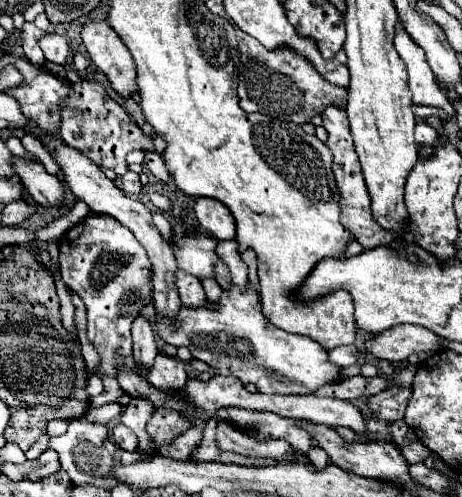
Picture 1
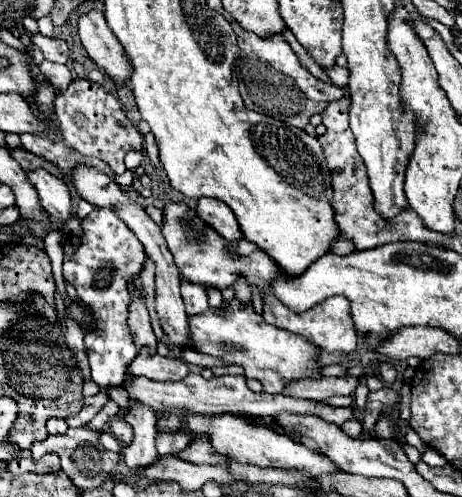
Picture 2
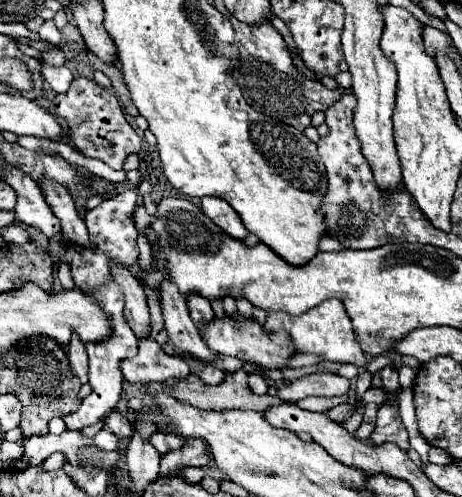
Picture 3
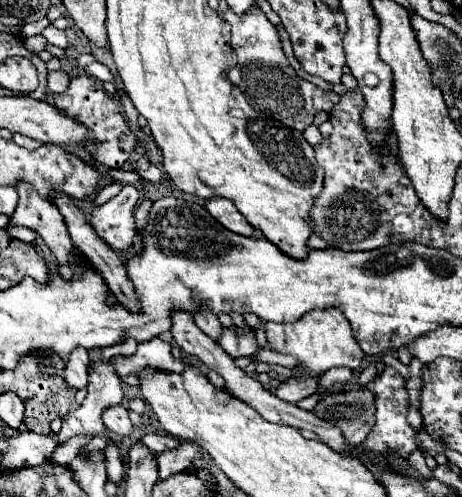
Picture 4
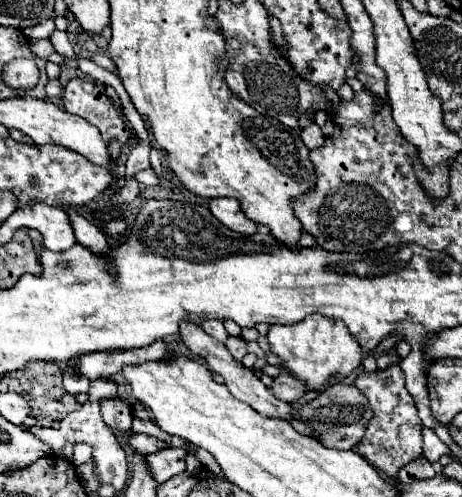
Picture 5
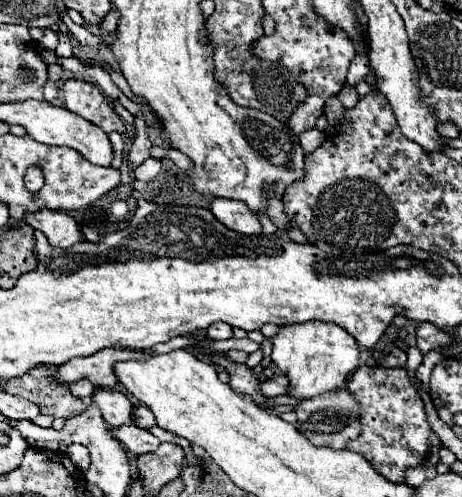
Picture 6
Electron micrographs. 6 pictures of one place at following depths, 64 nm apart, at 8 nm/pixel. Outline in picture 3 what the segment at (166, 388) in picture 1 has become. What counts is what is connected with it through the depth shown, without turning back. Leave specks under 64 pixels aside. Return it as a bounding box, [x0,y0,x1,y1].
[122,338,190,384]

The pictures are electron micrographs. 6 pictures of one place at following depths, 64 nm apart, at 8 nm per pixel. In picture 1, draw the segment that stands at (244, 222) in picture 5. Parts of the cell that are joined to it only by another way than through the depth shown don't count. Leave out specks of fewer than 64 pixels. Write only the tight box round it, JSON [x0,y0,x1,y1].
[194,198,236,240]

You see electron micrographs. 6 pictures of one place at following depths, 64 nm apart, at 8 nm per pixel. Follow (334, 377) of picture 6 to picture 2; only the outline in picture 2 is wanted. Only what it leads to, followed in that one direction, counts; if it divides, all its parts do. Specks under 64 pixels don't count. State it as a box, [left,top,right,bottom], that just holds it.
[262,288,356,354]

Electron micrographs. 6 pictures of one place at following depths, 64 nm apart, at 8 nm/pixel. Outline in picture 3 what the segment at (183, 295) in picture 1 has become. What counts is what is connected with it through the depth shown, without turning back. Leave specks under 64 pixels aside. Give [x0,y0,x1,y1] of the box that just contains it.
[186,292,214,322]

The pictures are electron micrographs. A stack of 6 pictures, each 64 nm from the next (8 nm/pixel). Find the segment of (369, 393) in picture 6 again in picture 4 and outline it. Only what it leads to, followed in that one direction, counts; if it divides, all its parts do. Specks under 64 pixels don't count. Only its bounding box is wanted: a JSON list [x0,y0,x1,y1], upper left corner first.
[362,366,416,458]

